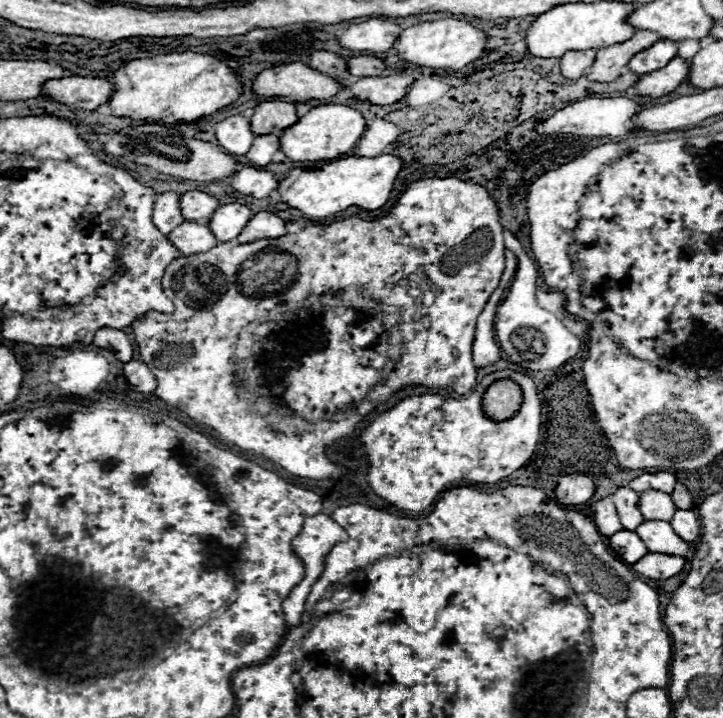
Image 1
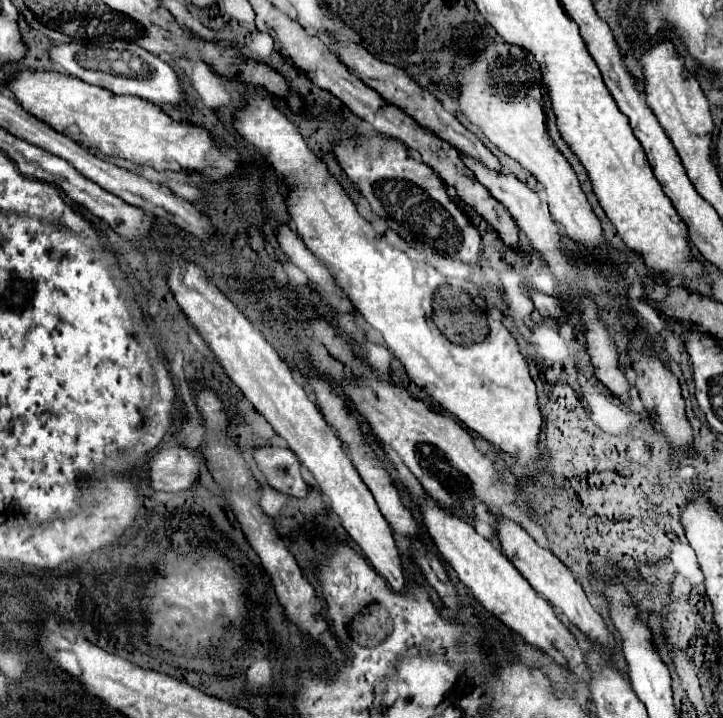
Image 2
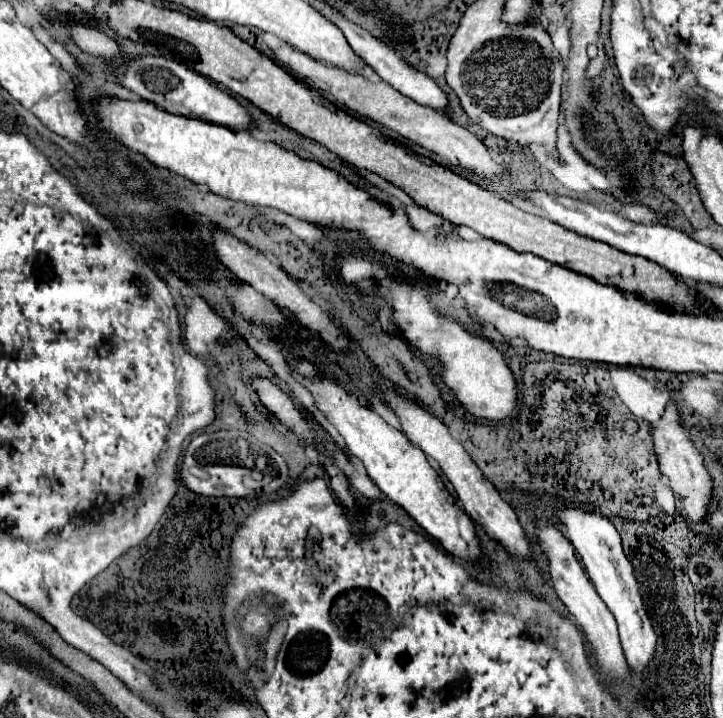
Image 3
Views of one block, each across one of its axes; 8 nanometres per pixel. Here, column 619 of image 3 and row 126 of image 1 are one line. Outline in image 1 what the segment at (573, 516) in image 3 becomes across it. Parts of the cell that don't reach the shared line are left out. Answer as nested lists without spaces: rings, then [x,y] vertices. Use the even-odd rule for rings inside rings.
[[[586,98],[582,102],[574,102],[558,112],[554,112],[544,122],[538,122],[534,130],[540,136],[546,134],[576,134],[576,136],[624,136],[632,132],[630,116],[638,112],[640,106],[630,98]]]

